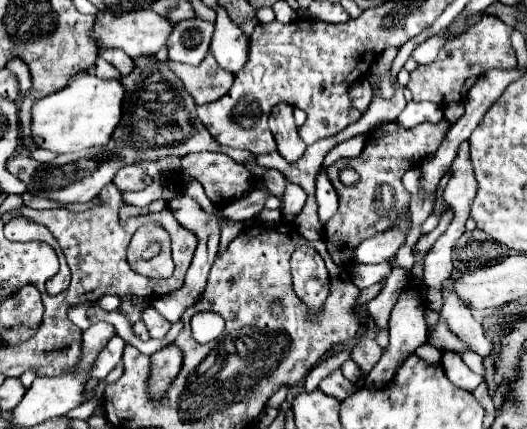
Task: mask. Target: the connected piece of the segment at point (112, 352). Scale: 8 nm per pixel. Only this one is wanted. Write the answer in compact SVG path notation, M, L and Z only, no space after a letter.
M113 336L113 338L109 340L109 344L105 346L105 350L99 354L99 358L97 358L97 362L95 362L95 368L93 368L93 372L91 372L91 378L103 380L103 378L121 362L123 348L125 348L125 340L119 338L119 336Z

